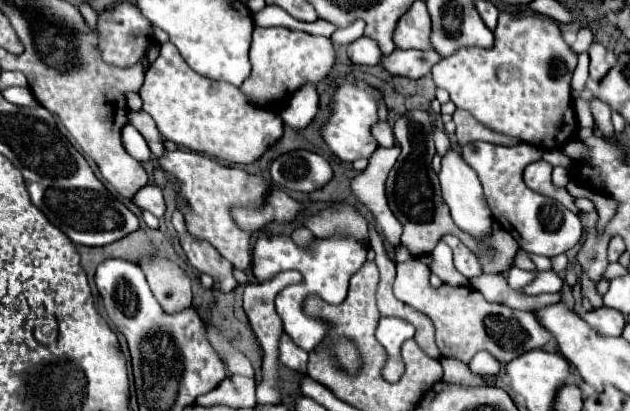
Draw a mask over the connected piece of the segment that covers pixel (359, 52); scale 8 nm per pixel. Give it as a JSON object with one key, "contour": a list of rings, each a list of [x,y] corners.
{"contour":[[[362,36],[362,38],[354,40],[352,44],[348,44],[348,56],[354,64],[374,66],[374,64],[380,62],[382,52],[380,52],[380,46],[378,46],[376,40],[372,40],[368,36]]]}

